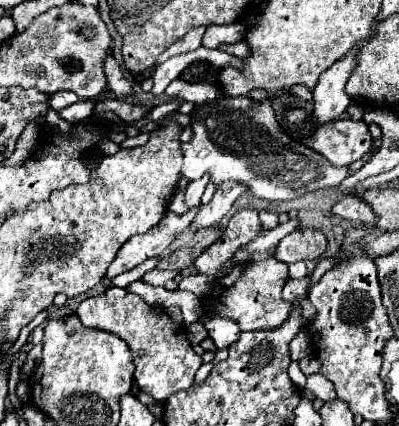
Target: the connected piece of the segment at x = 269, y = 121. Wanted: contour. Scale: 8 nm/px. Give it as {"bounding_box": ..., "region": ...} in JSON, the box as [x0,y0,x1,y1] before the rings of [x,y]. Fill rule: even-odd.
{"bounding_box":[182,97,350,201],"region":[[[220,97],[210,103],[196,105],[190,113],[192,121],[192,139],[188,143],[182,143],[182,177],[186,179],[200,179],[202,175],[210,175],[210,183],[216,187],[222,185],[222,181],[238,181],[248,187],[252,197],[264,199],[264,201],[290,201],[298,199],[306,193],[314,193],[320,189],[328,189],[344,181],[350,173],[346,167],[334,167],[326,157],[316,153],[314,149],[294,141],[276,121],[274,109],[270,99],[254,101],[250,97]]]}

